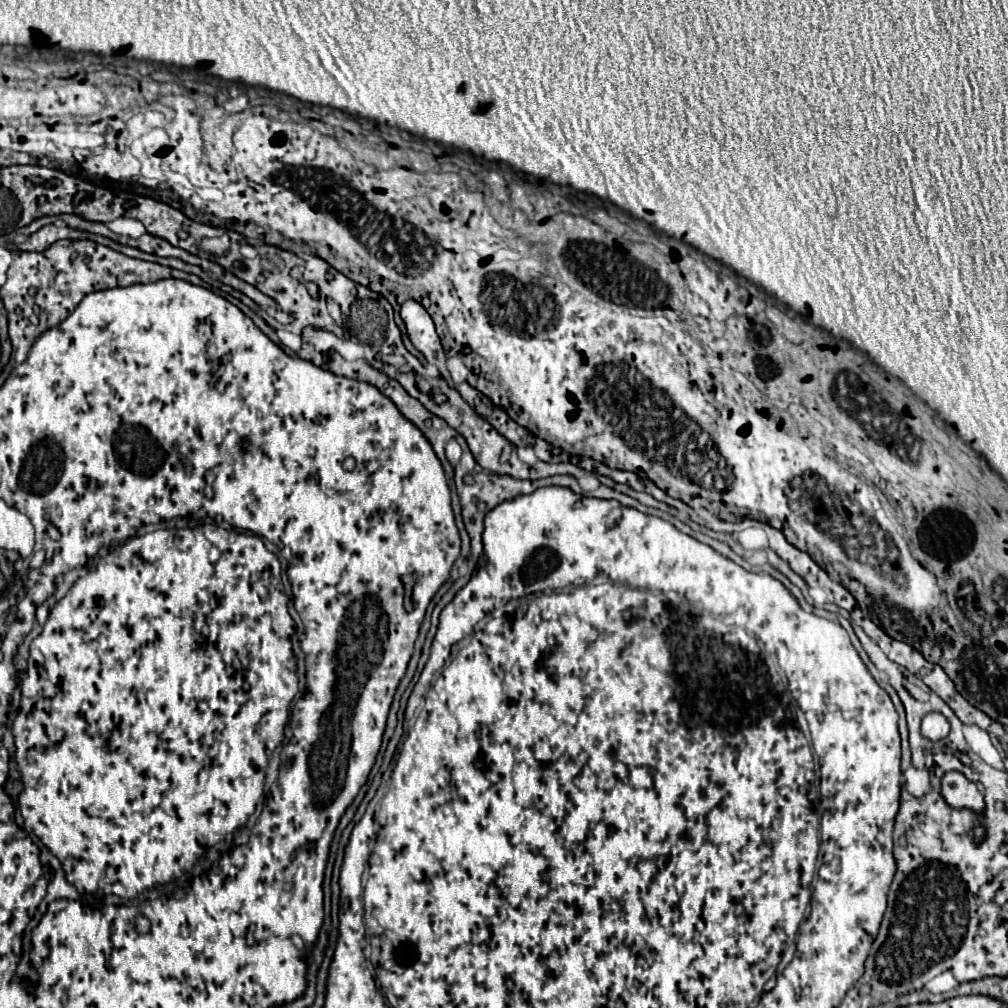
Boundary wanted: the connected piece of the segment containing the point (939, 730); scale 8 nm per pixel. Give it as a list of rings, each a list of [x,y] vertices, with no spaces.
[[[930,712],[922,718],[922,736],[928,740],[942,740],[950,732],[948,720],[940,712]]]

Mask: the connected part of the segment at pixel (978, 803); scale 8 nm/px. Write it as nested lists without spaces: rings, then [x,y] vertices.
[[[960,772],[944,774],[942,796],[952,808],[972,808],[976,812],[984,810],[984,796],[978,792],[976,784],[966,780],[966,776]]]

